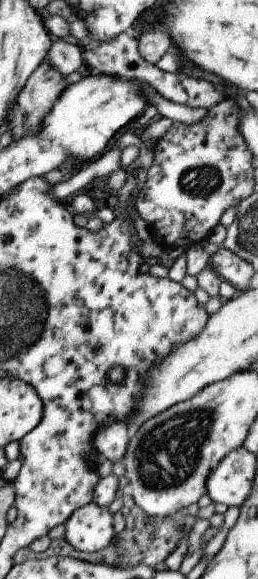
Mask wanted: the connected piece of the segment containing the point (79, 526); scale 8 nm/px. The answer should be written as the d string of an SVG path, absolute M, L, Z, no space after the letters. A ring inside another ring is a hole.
M91 502L74 510L64 523L66 542L84 553L92 553L106 547L114 537L112 515L107 507Z

